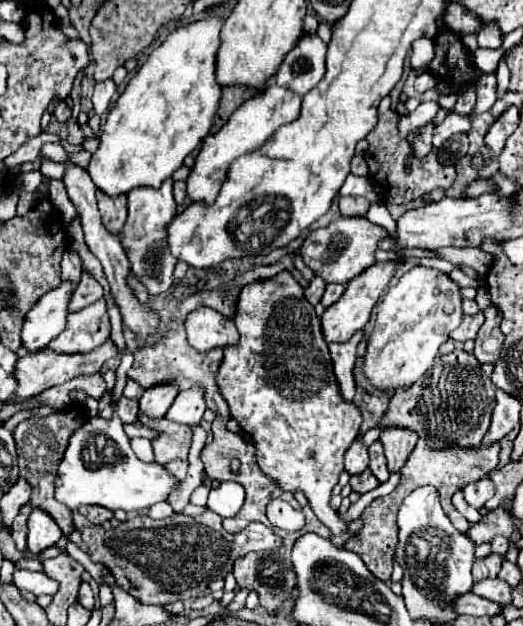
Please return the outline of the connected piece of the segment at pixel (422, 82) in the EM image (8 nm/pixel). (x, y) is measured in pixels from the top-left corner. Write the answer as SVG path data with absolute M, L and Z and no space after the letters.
M423 72L423 74L415 80L415 90L417 90L419 94L427 92L427 90L429 90L429 88L433 88L433 86L437 86L437 80L435 80L435 78L431 78L431 76L429 76L429 72Z

